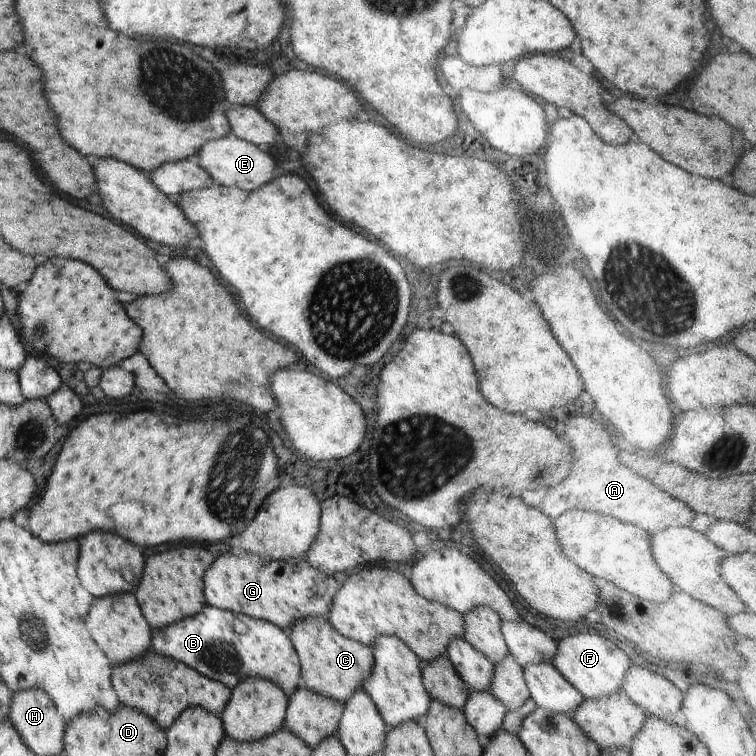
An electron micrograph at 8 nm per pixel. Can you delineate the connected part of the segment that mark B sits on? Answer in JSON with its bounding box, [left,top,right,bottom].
[151,604,302,698]

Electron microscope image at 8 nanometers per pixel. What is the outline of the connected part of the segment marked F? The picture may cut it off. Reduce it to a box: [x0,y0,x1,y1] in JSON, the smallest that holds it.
[552,629,630,699]

